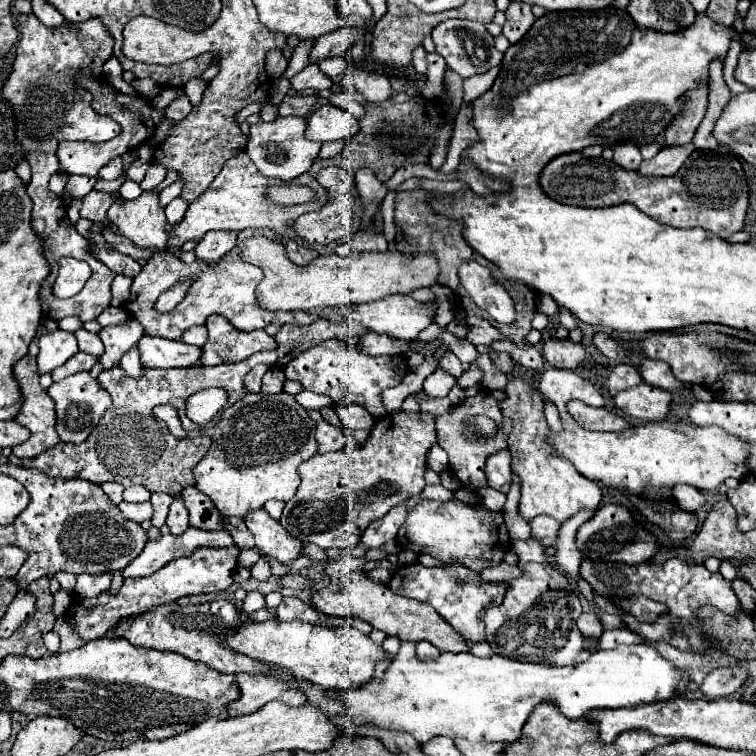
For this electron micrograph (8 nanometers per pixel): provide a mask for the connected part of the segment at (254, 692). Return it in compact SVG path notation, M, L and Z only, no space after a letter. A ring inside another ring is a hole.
M239 673L237 683L241 689L241 697L229 705L229 715L249 715L261 709L269 701L283 701L291 707L301 707L307 701L307 695L291 687L289 681L281 681L277 677L269 675L251 675L251 673Z

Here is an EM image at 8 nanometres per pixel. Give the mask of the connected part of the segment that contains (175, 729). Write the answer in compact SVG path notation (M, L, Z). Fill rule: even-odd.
M181 723L181 725L163 725L163 727L153 727L153 729L145 731L145 737L147 739L167 739L167 737L179 735L187 729L191 729L191 725L185 725L185 723Z

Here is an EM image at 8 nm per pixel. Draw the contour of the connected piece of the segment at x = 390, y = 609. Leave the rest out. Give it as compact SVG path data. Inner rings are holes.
M397 541L385 543L381 549L373 549L367 551L363 557L357 558L351 552L342 555L341 559L330 561L327 558L325 549L315 547L311 543L307 543L303 547L303 555L307 555L313 561L326 563L326 574L331 579L331 585L327 589L315 591L311 595L311 605L325 613L325 615L339 615L339 617L359 617L363 621L367 621L373 629L383 631L385 635L393 635L399 637L401 641L429 641L433 643L439 651L451 651L451 653L467 653L467 641L427 603L419 603L415 599L407 599L407 597L399 597L395 595L387 585L379 585L375 581L371 581L365 571L363 565L369 559L385 559L387 553L399 553L401 547Z

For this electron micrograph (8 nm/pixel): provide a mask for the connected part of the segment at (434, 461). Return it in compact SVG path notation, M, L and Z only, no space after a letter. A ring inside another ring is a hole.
M433 445L427 453L427 465L435 471L435 473L441 473L443 469L447 469L447 453L445 449L441 449L439 445Z

